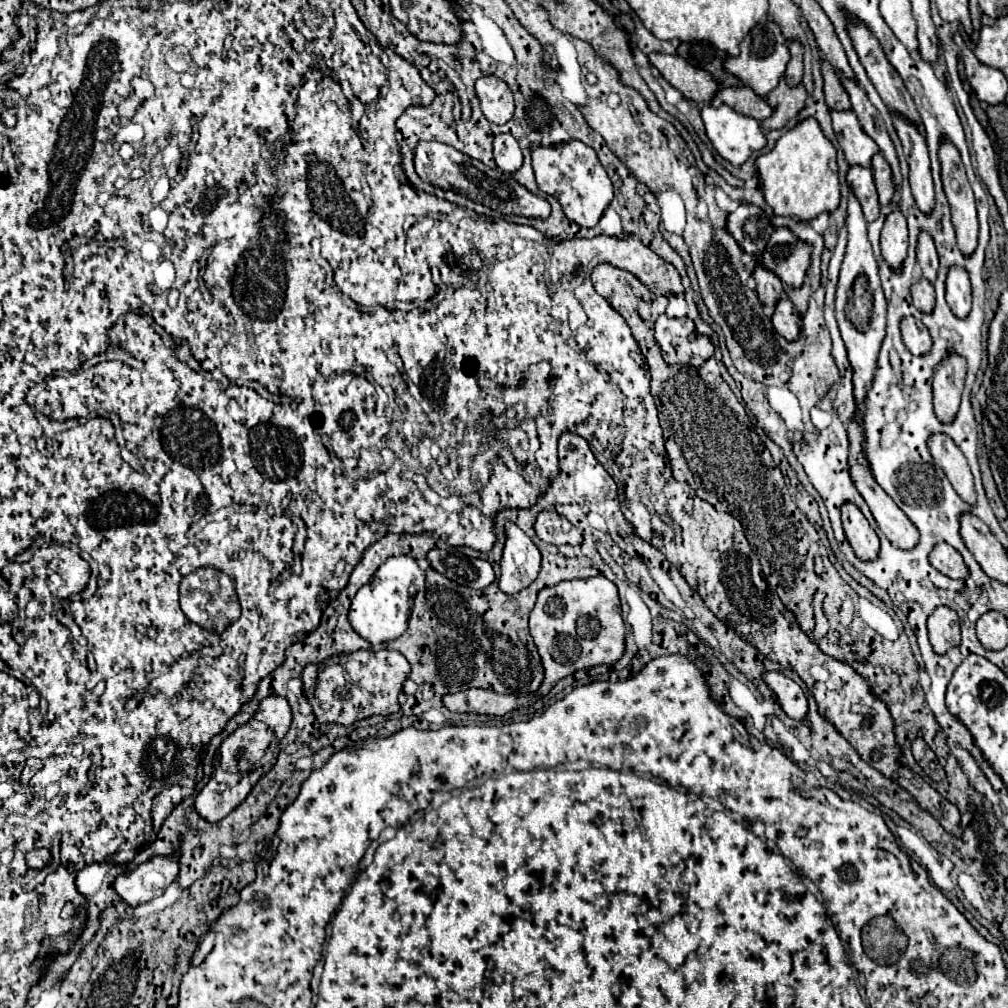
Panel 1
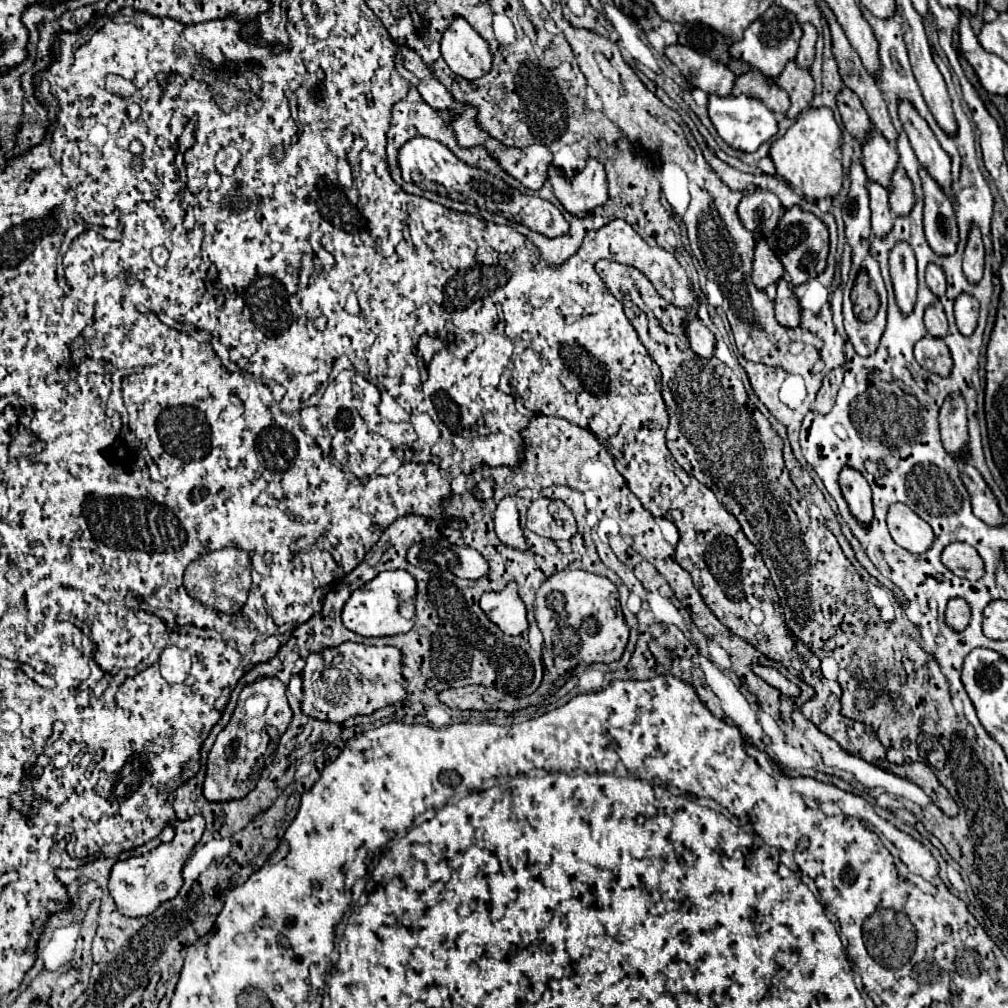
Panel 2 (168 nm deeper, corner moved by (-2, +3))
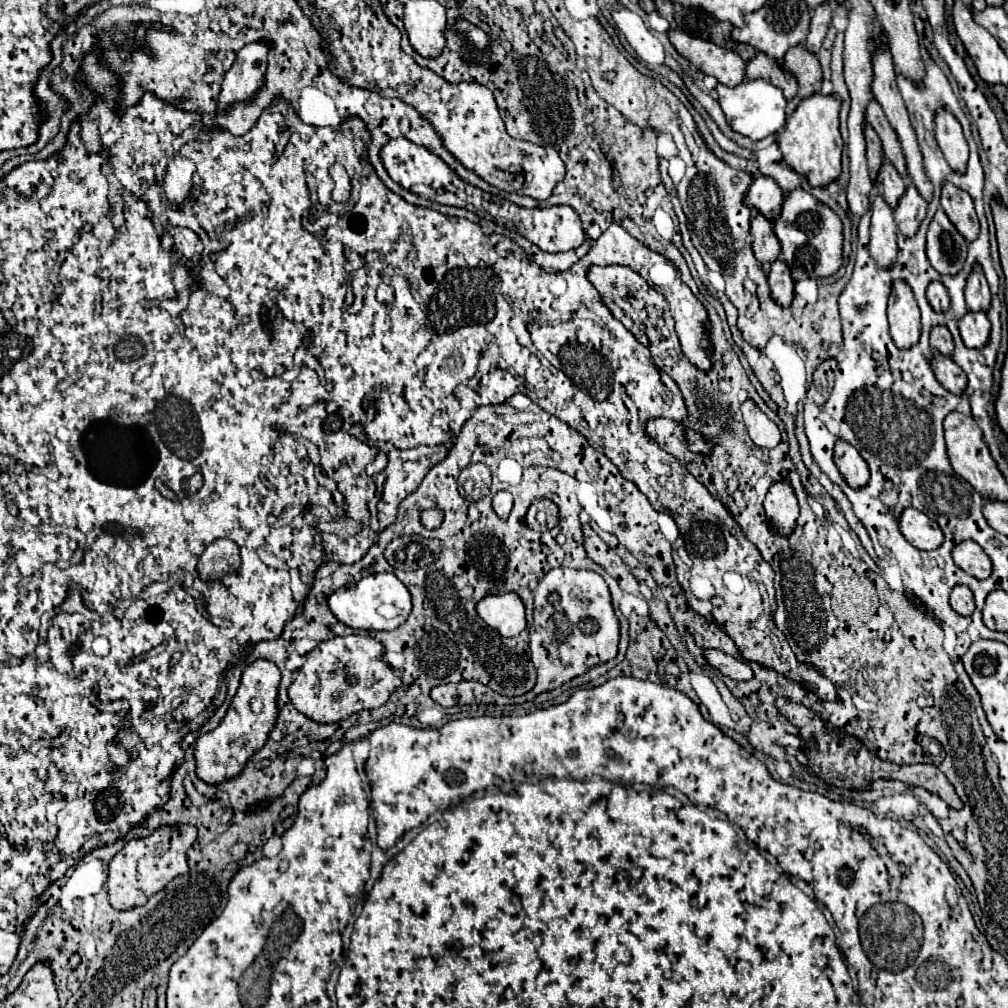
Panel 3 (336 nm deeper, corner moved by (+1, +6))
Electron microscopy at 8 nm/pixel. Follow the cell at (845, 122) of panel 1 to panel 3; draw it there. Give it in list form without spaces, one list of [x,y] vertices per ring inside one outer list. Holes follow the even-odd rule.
[[[884,160],[882,166],[880,166],[880,174],[878,174],[878,186],[880,186],[880,194],[884,196],[884,200],[888,202],[888,206],[896,206],[900,196],[904,194],[904,178],[898,174],[898,170],[888,162]]]

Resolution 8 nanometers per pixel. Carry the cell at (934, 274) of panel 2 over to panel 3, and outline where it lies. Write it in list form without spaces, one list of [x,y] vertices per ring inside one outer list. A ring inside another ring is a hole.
[[[930,282],[926,296],[928,296],[928,302],[932,304],[934,310],[948,310],[950,298],[948,298],[948,292],[942,282]]]

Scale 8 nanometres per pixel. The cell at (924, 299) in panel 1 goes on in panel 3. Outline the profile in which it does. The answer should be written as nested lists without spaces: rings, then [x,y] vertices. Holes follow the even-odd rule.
[[[934,326],[930,330],[930,344],[944,356],[950,356],[954,350],[954,342],[952,342],[952,336],[946,326]]]

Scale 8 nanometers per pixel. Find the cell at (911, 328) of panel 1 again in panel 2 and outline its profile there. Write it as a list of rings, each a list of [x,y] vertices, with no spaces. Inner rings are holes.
[[[927,335],[927,337],[923,337],[923,341],[917,341],[915,359],[923,369],[927,369],[939,377],[951,375],[953,359],[951,359],[951,353],[943,339],[935,339],[935,337]]]

